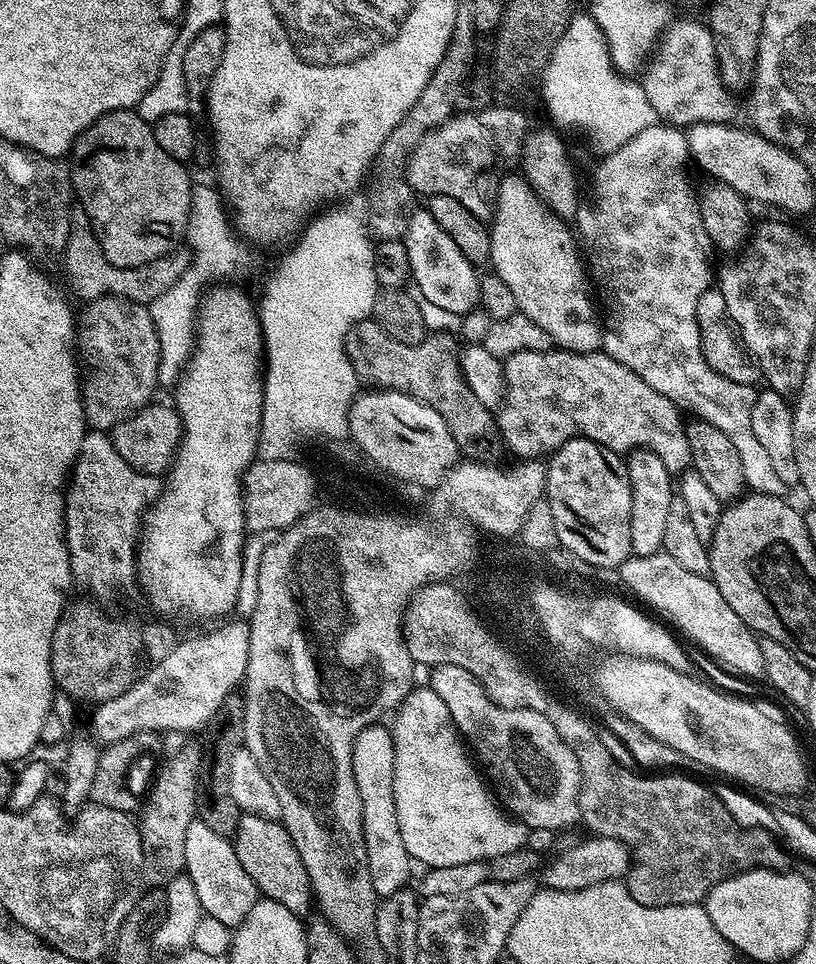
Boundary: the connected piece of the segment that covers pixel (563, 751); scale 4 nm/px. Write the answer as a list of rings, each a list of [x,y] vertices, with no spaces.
[[[438,664],[431,669],[431,672],[430,686],[434,694],[438,694],[442,702],[446,702],[446,710],[450,710],[450,718],[454,718],[456,728],[466,741],[467,747],[474,753],[483,775],[490,781],[503,807],[515,819],[521,820],[532,830],[568,828],[575,820],[577,823],[581,819],[578,802],[580,793],[578,758],[574,758],[574,750],[570,750],[570,746],[562,742],[558,730],[554,730],[552,723],[542,714],[529,708],[498,706],[488,697],[487,690],[476,681],[474,674],[470,674],[470,670],[462,670],[462,666]]]

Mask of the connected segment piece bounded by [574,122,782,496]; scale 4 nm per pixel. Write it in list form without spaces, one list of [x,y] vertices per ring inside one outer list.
[[[657,122],[634,134],[634,138],[609,152],[599,163],[592,172],[592,201],[579,205],[574,228],[602,305],[603,351],[634,370],[646,386],[670,398],[681,413],[689,412],[697,421],[718,426],[742,457],[744,482],[752,492],[781,495],[782,485],[778,474],[774,474],[774,466],[770,466],[770,453],[758,442],[752,429],[757,389],[751,384],[730,382],[730,378],[715,372],[702,354],[696,315],[698,298],[714,280],[711,264],[714,245],[704,229],[697,189],[688,185],[688,172],[684,169],[690,164],[687,135],[679,127]]]

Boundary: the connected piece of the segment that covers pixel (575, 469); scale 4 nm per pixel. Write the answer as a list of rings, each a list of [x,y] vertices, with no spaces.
[[[577,438],[568,440],[552,453],[546,464],[548,483],[546,499],[550,514],[554,514],[554,526],[560,539],[559,547],[565,553],[584,558],[596,567],[619,569],[632,555],[630,546],[630,478],[627,463],[621,453],[611,452],[598,442]]]

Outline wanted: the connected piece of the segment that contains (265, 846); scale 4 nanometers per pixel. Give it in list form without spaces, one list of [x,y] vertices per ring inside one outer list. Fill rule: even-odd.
[[[241,815],[236,827],[234,843],[238,862],[242,862],[242,870],[250,874],[257,893],[286,906],[290,914],[301,918],[307,917],[308,911],[313,911],[314,897],[312,886],[308,882],[306,866],[302,866],[302,858],[298,858],[298,850],[279,820]]]

